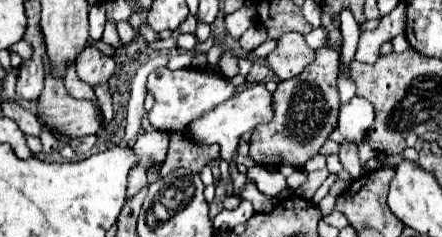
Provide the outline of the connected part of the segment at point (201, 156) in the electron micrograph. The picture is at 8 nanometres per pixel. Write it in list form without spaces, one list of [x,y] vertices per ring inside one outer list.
[[[181,129],[171,131],[169,139],[171,139],[169,153],[167,153],[167,159],[163,161],[159,177],[167,175],[175,167],[187,167],[193,173],[199,173],[203,165],[207,165],[219,157],[217,143],[213,143],[209,147],[197,147],[197,143],[189,143],[189,139],[185,139],[185,135],[181,135]]]

